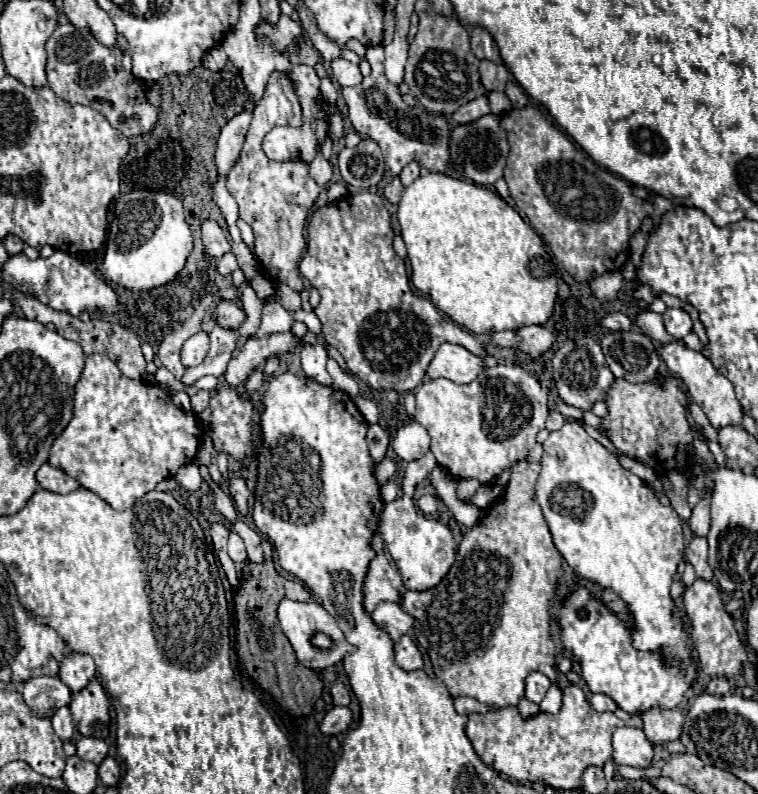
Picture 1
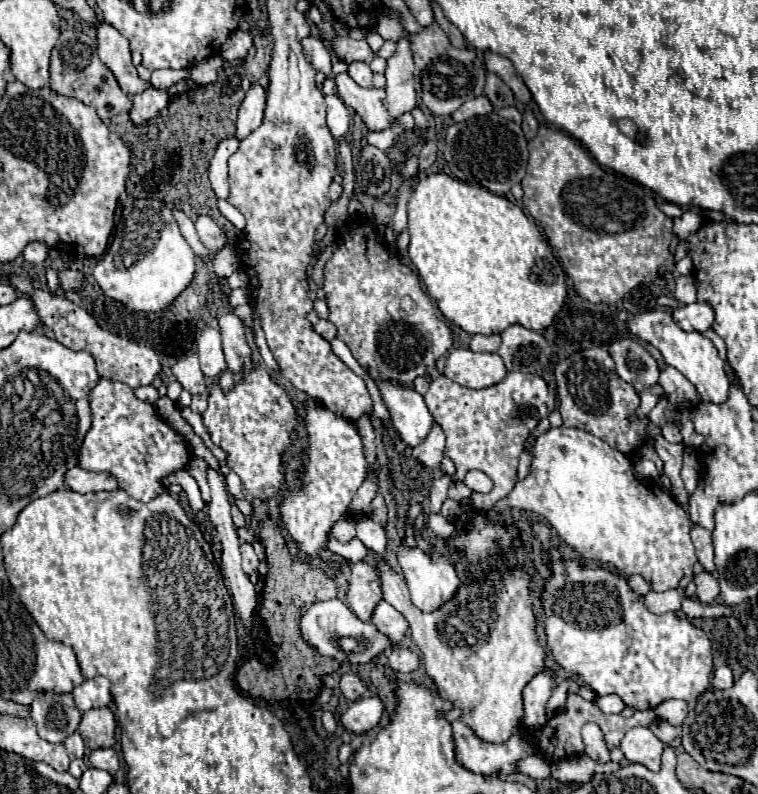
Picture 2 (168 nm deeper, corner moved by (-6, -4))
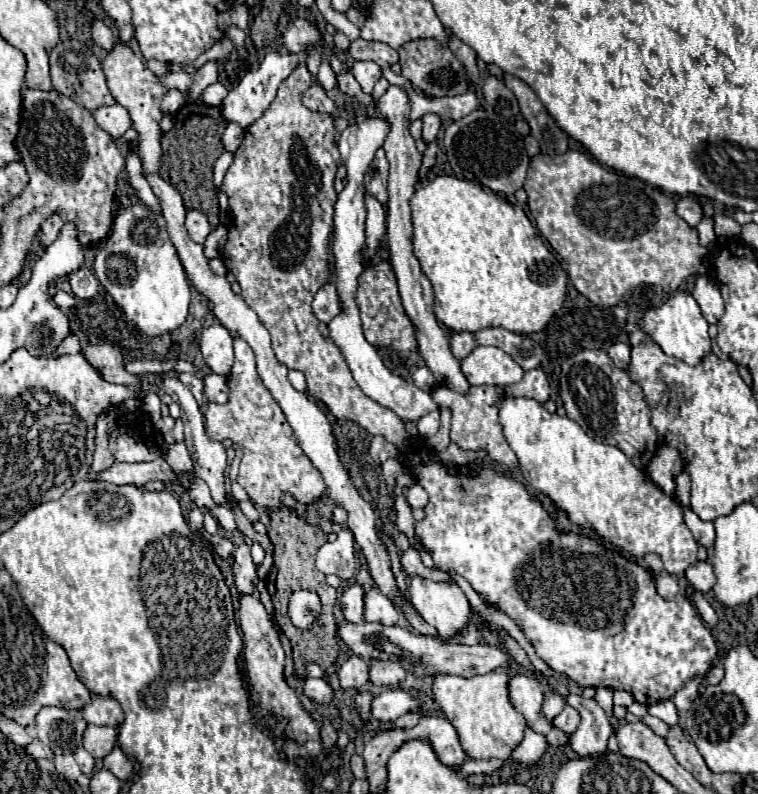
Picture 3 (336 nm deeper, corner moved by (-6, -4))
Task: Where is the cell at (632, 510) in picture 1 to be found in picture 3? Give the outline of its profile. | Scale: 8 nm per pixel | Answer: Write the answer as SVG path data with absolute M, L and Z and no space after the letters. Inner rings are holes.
M500 396L498 414L526 482L566 510L572 522L592 528L628 556L642 558L646 552L658 552L666 572L676 576L696 560L698 542L686 528L676 498L666 496L618 448L592 440L574 420L550 414L532 398Z

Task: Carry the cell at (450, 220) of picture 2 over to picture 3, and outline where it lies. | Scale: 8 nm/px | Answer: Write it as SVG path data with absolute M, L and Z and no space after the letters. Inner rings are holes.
M442 174L442 176L436 176L434 180L418 186L418 190L414 192L414 196L410 200L410 208L412 208L412 222L414 222L414 236L412 236L414 254L420 260L422 272L432 282L432 288L434 288L434 314L436 314L438 322L442 322L450 330L456 330L456 332L478 332L482 328L500 326L500 328L506 328L506 330L516 332L516 334L530 334L530 332L542 330L550 322L550 318L562 308L564 296L566 296L566 282L568 282L568 276L566 276L564 268L560 266L560 262L554 256L554 252L544 244L544 240L540 238L538 230L528 220L524 210L520 206L510 204L502 194L494 194L494 192L482 188L476 182L466 182L466 180L458 180L456 176Z

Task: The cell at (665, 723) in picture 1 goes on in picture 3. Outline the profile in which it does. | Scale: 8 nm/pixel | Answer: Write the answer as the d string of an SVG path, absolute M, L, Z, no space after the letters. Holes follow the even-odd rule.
M694 678L694 680L690 680L684 688L680 688L680 690L672 696L672 702L676 704L676 708L678 708L680 712L686 712L686 710L690 708L692 700L694 700L696 694L698 694L698 686L700 686L700 680Z

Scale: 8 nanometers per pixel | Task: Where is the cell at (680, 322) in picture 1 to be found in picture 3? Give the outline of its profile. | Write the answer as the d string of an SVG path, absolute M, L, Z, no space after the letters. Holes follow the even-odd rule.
M698 276L694 284L694 298L702 308L702 316L708 324L718 324L724 314L724 300L718 292L718 284L708 276Z

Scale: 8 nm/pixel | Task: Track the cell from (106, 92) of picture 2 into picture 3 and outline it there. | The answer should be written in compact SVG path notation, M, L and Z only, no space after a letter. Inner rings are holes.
M66 40L54 46L54 50L50 52L50 76L52 76L52 86L58 94L72 98L76 104L84 106L86 110L114 104L114 98L106 86L106 76L100 68L98 58L86 44L78 40Z

